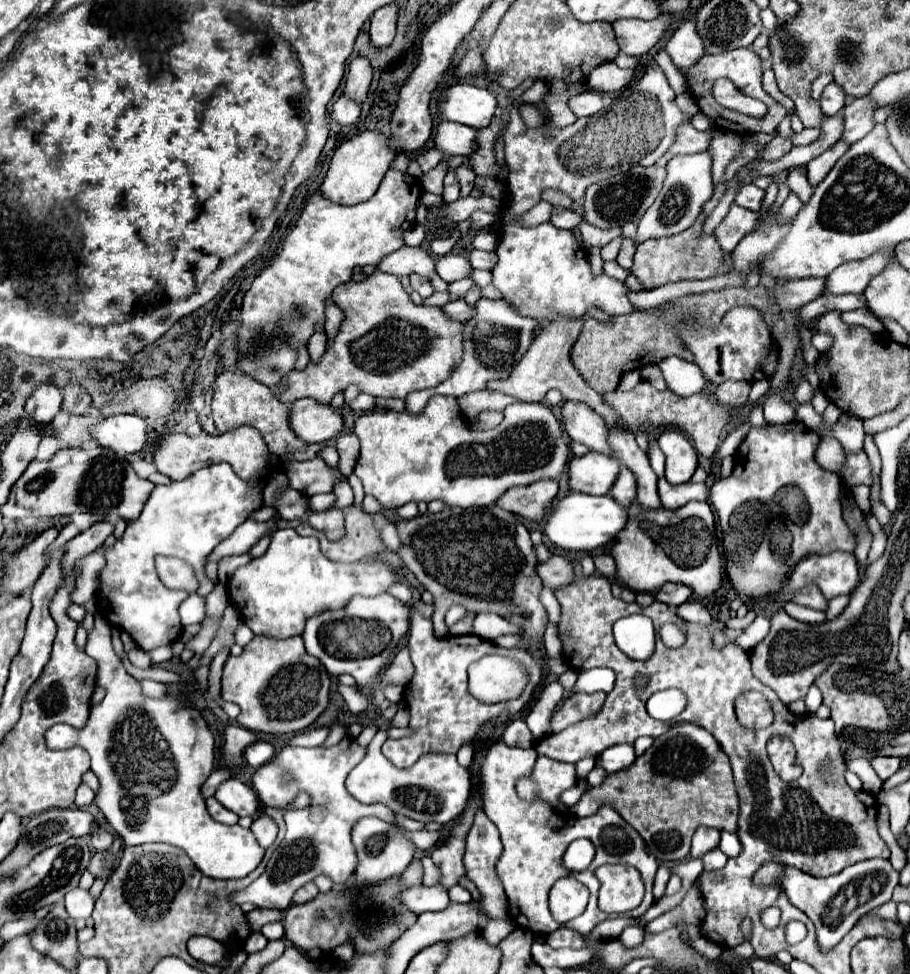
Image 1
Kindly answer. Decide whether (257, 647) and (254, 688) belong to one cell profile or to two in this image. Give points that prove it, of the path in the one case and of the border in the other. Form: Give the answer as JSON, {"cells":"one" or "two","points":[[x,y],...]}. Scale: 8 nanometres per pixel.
{"cells":"one","points":[[264,661]]}

